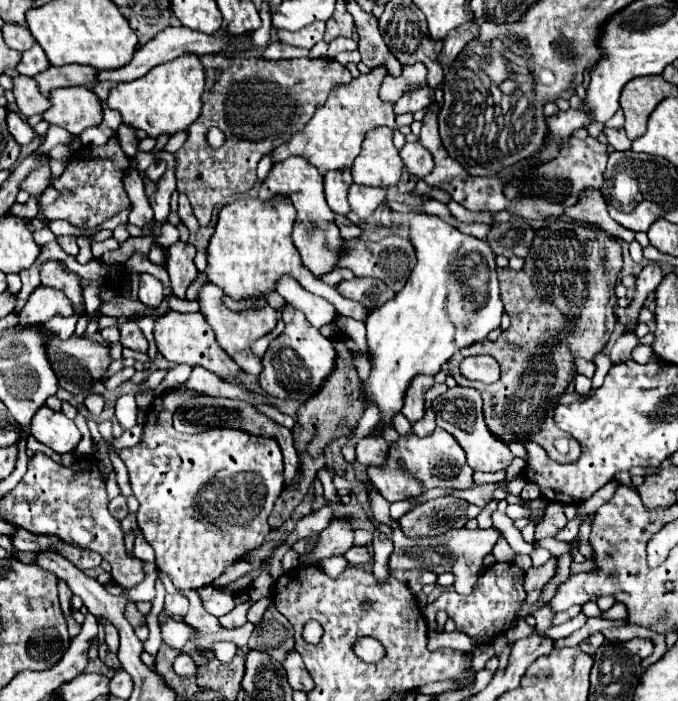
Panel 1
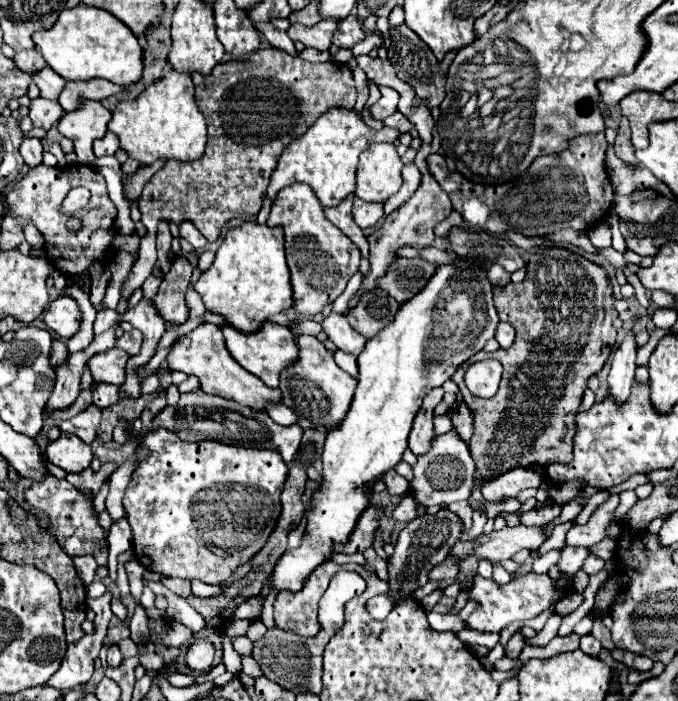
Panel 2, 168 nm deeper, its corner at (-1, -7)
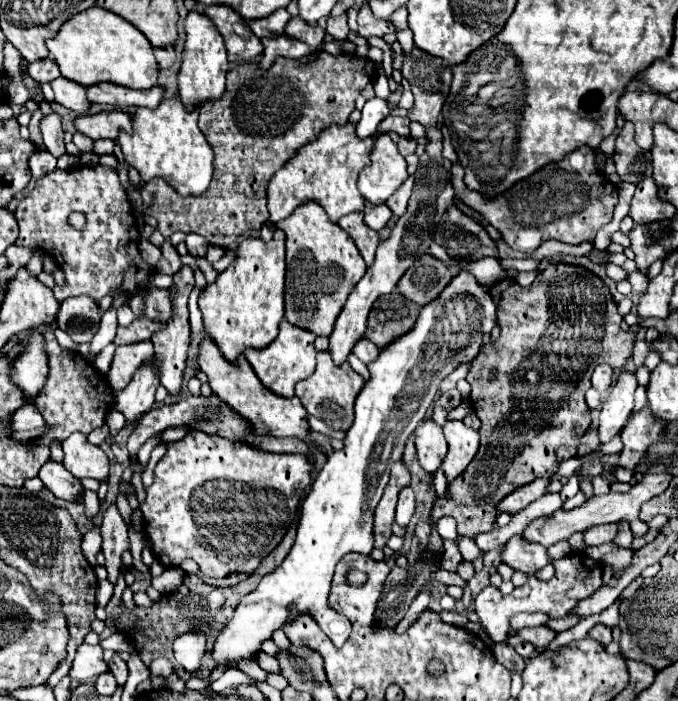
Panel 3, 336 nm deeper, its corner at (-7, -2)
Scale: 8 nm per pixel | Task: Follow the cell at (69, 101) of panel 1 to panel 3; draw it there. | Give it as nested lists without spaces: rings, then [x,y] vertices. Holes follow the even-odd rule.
[[[102,110],[98,114],[84,114],[74,118],[74,126],[78,132],[90,136],[92,140],[110,138],[116,140],[120,130],[132,132],[132,116],[122,110]]]

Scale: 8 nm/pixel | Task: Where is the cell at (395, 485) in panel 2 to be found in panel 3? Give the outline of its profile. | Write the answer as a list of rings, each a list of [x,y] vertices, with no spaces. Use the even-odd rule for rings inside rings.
[[[404,486],[402,492],[398,494],[398,506],[396,506],[396,522],[406,528],[412,514],[414,514],[414,508],[416,508],[416,502],[414,502],[414,492],[410,486]]]

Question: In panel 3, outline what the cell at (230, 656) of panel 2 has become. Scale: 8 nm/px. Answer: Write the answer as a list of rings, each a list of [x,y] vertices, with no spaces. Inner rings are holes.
[[[248,659],[240,660],[237,668],[255,680],[266,681],[268,673],[262,670],[255,661]]]

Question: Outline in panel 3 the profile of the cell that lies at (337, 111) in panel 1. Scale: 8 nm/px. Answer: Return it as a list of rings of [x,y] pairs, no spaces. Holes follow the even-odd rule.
[[[332,124],[318,138],[304,144],[296,154],[272,176],[268,186],[270,224],[284,220],[294,208],[306,200],[316,200],[326,210],[330,220],[338,222],[340,216],[362,210],[364,198],[358,192],[358,172],[370,162],[374,138],[358,138],[354,124]]]

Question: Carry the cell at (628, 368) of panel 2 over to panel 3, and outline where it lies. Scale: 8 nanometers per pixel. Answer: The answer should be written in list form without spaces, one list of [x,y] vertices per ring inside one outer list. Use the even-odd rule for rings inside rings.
[[[622,372],[618,380],[612,384],[600,410],[600,420],[598,420],[600,442],[612,440],[620,432],[622,424],[626,424],[634,408],[636,386],[638,386],[638,380],[632,372]]]

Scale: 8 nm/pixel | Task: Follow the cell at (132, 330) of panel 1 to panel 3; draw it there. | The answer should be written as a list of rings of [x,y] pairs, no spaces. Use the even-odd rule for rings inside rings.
[[[138,318],[138,320],[134,320],[130,326],[126,326],[126,328],[118,326],[118,332],[116,332],[114,342],[116,342],[118,346],[120,346],[120,344],[144,342],[144,340],[150,340],[156,330],[158,330],[158,324],[154,324],[150,318]]]

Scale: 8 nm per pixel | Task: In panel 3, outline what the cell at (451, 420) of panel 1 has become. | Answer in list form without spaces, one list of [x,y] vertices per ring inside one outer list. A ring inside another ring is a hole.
[[[536,478],[534,482],[516,488],[514,492],[510,492],[508,496],[504,496],[504,498],[498,502],[498,506],[496,506],[498,512],[512,512],[512,514],[520,512],[520,510],[526,508],[530,502],[538,500],[540,496],[544,496],[544,490],[546,490],[548,482],[550,482],[550,480],[546,480],[546,478]]]

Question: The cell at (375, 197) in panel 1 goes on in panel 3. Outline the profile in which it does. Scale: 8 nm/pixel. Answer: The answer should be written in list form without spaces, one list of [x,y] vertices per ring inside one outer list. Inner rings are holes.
[[[364,202],[364,222],[372,228],[372,230],[380,230],[388,224],[392,212],[386,204],[370,204]]]

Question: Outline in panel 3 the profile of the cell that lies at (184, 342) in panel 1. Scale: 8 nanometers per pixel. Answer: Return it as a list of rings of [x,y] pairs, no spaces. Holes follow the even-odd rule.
[[[206,336],[200,342],[198,350],[200,350],[200,354],[198,354],[196,362],[198,362],[198,368],[208,376],[212,392],[216,396],[220,396],[222,400],[226,400],[226,404],[230,404],[238,414],[242,414],[252,424],[256,434],[294,436],[300,440],[308,438],[308,430],[310,430],[308,414],[302,408],[302,402],[298,400],[298,396],[292,396],[292,398],[274,396],[274,392],[264,388],[264,384],[258,380],[256,372],[252,370],[252,366],[248,364],[248,360],[244,356],[238,356],[236,362],[226,360],[210,336]]]

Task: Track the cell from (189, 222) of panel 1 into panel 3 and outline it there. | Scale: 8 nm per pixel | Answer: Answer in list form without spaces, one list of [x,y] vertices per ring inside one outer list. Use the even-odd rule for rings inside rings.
[[[190,232],[190,234],[186,234],[186,246],[188,246],[188,252],[192,254],[192,256],[204,256],[206,254],[206,248],[208,248],[208,244],[206,244],[206,238],[204,236],[198,236],[198,234],[194,234],[194,232]]]

